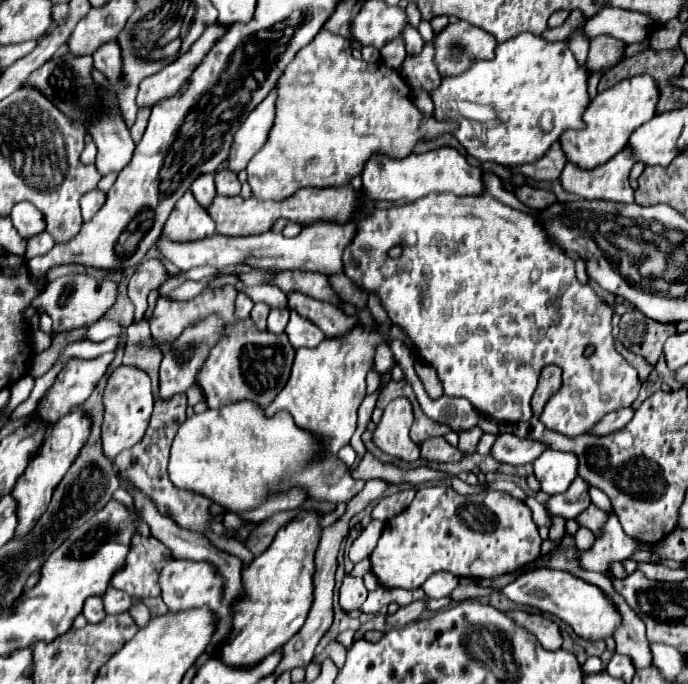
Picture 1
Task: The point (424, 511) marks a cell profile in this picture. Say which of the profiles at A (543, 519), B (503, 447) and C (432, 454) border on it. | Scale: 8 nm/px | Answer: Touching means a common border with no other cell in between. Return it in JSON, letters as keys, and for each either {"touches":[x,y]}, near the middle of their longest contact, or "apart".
{"A":{"touches":[531,513]},"B":"apart","C":"apart"}

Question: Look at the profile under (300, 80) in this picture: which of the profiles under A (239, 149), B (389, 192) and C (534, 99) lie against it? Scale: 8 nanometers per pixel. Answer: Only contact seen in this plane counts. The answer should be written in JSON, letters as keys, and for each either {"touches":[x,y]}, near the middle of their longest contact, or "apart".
{"A":{"touches":[269,130]},"B":{"touches":[385,153]},"C":{"touches":[445,121]}}

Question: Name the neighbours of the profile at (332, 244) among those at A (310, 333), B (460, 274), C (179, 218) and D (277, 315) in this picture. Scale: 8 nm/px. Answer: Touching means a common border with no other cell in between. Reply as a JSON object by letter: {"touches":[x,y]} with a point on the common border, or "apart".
{"A":"apart","B":{"touches":[346,247]},"C":{"touches":[188,241]},"D":"apart"}

